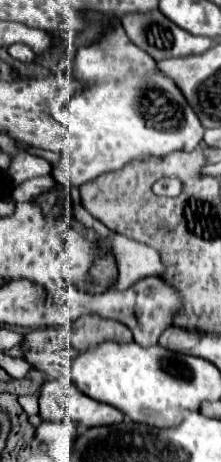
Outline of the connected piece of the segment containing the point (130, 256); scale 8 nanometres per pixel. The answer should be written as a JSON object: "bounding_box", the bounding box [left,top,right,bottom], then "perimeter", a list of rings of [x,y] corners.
{"bounding_box":[106,235,164,289],"perimeter":[[[112,235],[106,241],[106,247],[112,249],[118,261],[118,281],[116,289],[126,289],[134,281],[138,281],[144,275],[162,275],[164,265],[160,261],[160,255],[156,249],[142,245],[138,241],[132,241],[124,235]]]}

